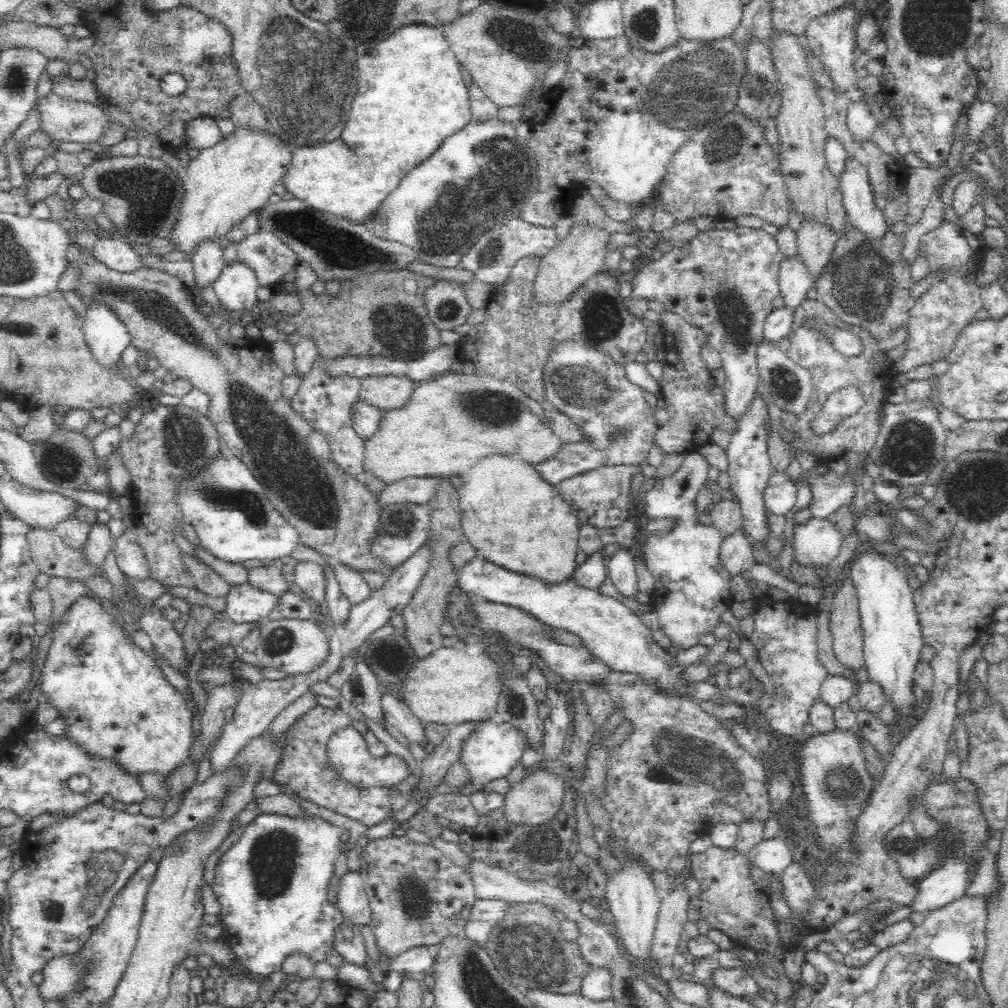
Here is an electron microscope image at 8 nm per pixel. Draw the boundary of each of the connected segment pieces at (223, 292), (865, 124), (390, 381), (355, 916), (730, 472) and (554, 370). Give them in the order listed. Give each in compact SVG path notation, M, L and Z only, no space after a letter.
M232 263L225 266L220 276L215 280L213 289L220 300L220 307L228 311L232 317L244 313L256 313L256 297L258 285L256 275L244 265Z
M865 102L856 106L849 106L845 119L847 130L851 138L861 147L868 142L874 142L874 132L878 128L878 118L872 115Z
M369 376L360 380L359 400L382 412L398 410L410 400L415 386L406 378Z
M348 871L340 877L335 905L343 918L354 924L363 927L372 920L373 912L359 871Z
M756 390L752 392L752 398L748 400L746 408L735 417L736 430L731 434L727 446L727 475L728 490L732 494L732 501L740 507L742 513L742 526L739 531L744 535L751 548L754 544L760 544L760 550L768 549L772 529L769 523L768 510L763 496L768 486L769 478L774 474L772 471L768 441L773 433L774 425L770 422L770 406L766 398Z
M562 343L557 346L556 358L552 358L545 373L549 402L560 413L567 414L576 424L583 426L584 432L595 440L595 445L567 443L552 460L534 465L536 476L544 484L555 488L564 478L598 465L636 466L647 458L660 425L652 415L646 397L642 396L643 388L626 378L624 366L601 357L594 348Z

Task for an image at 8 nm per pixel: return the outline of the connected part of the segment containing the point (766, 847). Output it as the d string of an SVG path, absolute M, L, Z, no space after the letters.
M778 836L760 842L756 849L750 851L749 860L764 872L781 877L784 869L792 862L792 852L785 840Z

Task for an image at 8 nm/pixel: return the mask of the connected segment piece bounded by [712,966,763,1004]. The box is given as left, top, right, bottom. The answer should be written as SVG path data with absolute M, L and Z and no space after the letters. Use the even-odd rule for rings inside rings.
M741 966L738 968L732 967L731 969L721 968L715 971L712 976L715 983L729 992L732 996L742 998L742 1000L752 1004L754 998L762 998L759 986L750 974L742 970Z

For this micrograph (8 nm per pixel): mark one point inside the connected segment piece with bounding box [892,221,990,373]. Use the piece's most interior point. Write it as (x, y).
(938, 317)

